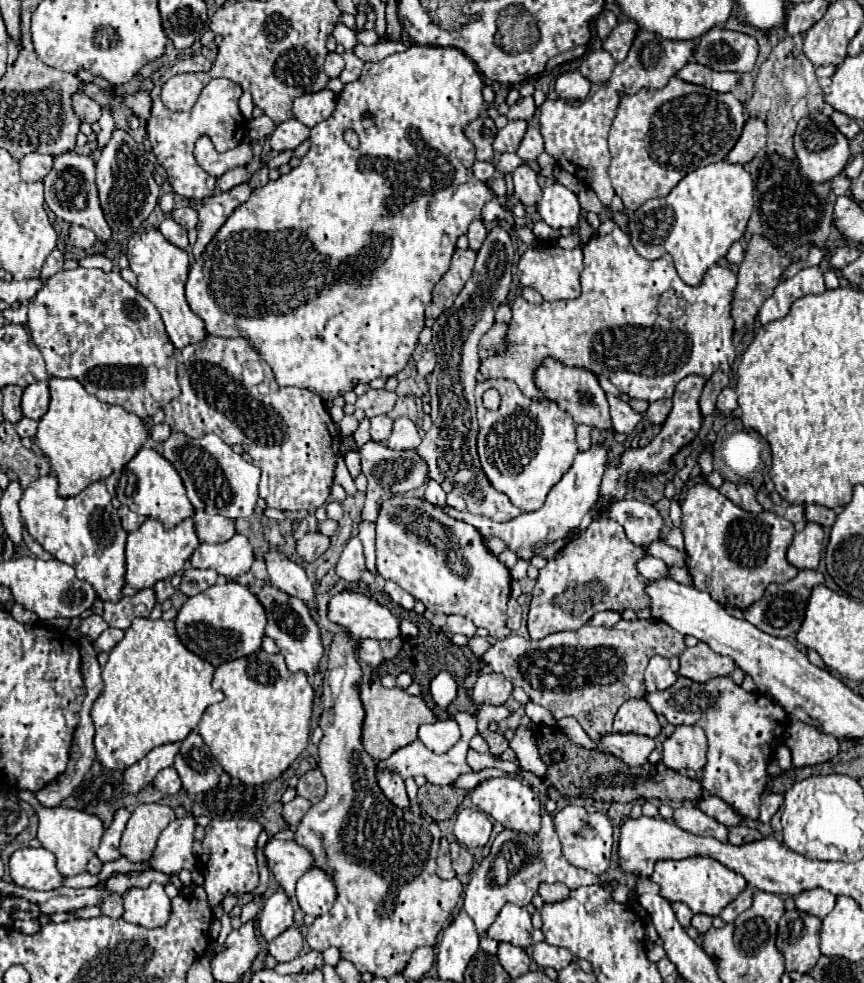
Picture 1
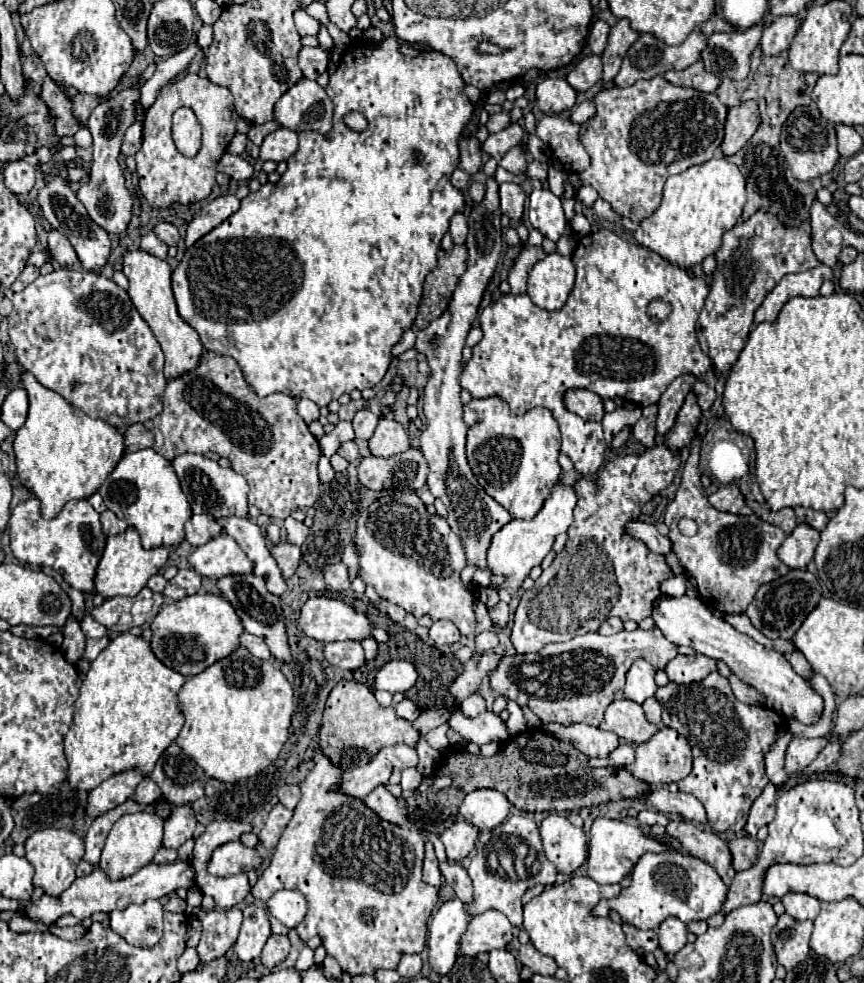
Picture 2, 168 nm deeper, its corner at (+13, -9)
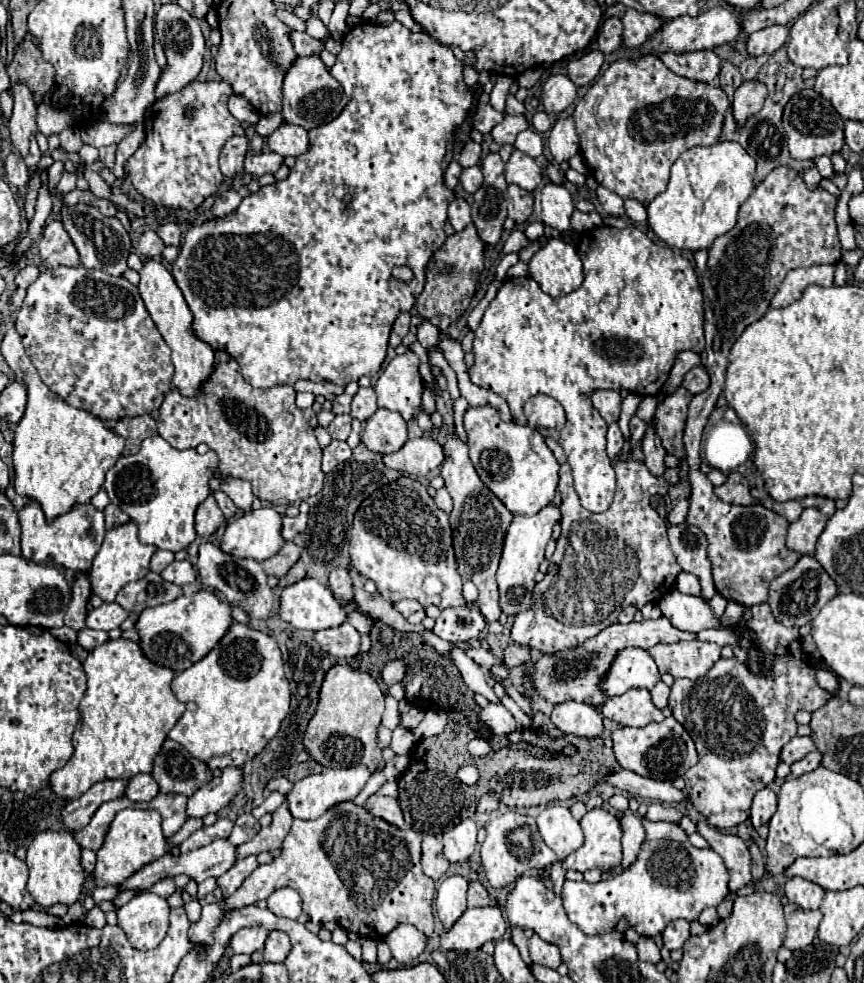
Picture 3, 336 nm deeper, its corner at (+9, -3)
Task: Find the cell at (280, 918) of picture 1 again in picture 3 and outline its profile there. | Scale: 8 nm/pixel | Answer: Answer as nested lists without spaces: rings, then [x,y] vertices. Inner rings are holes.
[[[241,928],[239,932],[235,932],[235,936],[231,936],[231,950],[233,954],[253,954],[257,950],[263,950],[263,944],[267,940],[267,930],[265,928]]]

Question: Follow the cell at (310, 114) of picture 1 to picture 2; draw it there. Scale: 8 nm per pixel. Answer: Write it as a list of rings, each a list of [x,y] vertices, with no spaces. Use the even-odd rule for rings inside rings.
[[[299,80],[275,104],[275,118],[281,126],[303,132],[317,130],[327,134],[331,130],[333,104],[325,90],[315,80]]]

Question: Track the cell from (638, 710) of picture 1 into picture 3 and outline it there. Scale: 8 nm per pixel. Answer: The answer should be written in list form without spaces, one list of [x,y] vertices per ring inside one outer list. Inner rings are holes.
[[[631,688],[621,696],[607,698],[601,708],[603,716],[621,726],[647,726],[649,722],[661,722],[663,714],[653,704],[647,688]]]

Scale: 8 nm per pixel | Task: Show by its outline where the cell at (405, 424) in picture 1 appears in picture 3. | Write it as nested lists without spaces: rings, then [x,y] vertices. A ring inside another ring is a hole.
[[[379,408],[365,422],[361,442],[377,454],[397,452],[407,442],[407,424],[399,412]]]

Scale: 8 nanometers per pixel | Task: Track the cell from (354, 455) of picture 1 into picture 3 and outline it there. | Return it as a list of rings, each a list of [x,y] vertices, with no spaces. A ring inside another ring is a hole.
[[[331,440],[331,444],[327,448],[323,448],[323,472],[331,472],[335,470],[337,464],[345,462],[351,458],[351,448],[347,446],[347,442],[341,440]]]

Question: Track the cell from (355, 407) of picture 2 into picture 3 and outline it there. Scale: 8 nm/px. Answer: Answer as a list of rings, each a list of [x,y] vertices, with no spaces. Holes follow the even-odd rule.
[[[341,394],[333,400],[333,414],[349,414],[351,412],[351,396]]]

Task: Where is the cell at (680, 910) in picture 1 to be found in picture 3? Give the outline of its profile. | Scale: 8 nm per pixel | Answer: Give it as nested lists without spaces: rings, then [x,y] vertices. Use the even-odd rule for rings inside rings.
[[[673,920],[671,924],[667,924],[665,932],[663,932],[663,942],[667,950],[677,950],[685,944],[685,940],[689,938],[689,922],[687,920]]]

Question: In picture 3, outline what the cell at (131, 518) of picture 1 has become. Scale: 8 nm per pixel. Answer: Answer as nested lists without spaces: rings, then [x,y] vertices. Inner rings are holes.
[[[109,504],[109,506],[103,510],[103,514],[105,514],[105,528],[107,528],[107,530],[111,530],[111,528],[115,528],[115,526],[121,526],[121,524],[125,524],[125,522],[129,520],[129,516],[127,516],[119,506],[115,506],[115,504]]]

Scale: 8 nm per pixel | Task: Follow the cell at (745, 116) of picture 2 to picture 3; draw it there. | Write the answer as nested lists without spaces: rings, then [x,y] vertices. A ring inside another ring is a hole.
[[[745,80],[733,96],[733,116],[739,124],[743,124],[749,116],[763,108],[767,98],[767,88],[759,80]]]

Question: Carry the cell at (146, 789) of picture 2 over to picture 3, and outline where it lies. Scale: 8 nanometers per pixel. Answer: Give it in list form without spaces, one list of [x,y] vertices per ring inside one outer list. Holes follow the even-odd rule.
[[[137,774],[127,782],[125,796],[131,802],[149,802],[159,794],[159,786],[155,784],[151,774]]]

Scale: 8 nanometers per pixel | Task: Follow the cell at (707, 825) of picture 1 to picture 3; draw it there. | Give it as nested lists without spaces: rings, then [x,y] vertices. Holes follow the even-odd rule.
[[[699,822],[697,832],[709,842],[709,846],[723,858],[729,872],[729,890],[735,894],[739,888],[751,884],[751,852],[747,844],[735,834],[723,834],[721,830]]]

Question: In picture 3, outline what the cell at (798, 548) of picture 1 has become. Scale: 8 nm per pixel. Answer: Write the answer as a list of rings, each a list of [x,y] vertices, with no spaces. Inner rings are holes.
[[[805,508],[799,520],[789,524],[787,534],[787,548],[795,550],[799,554],[815,554],[815,544],[819,534],[823,532],[827,524],[827,518],[817,508]]]

